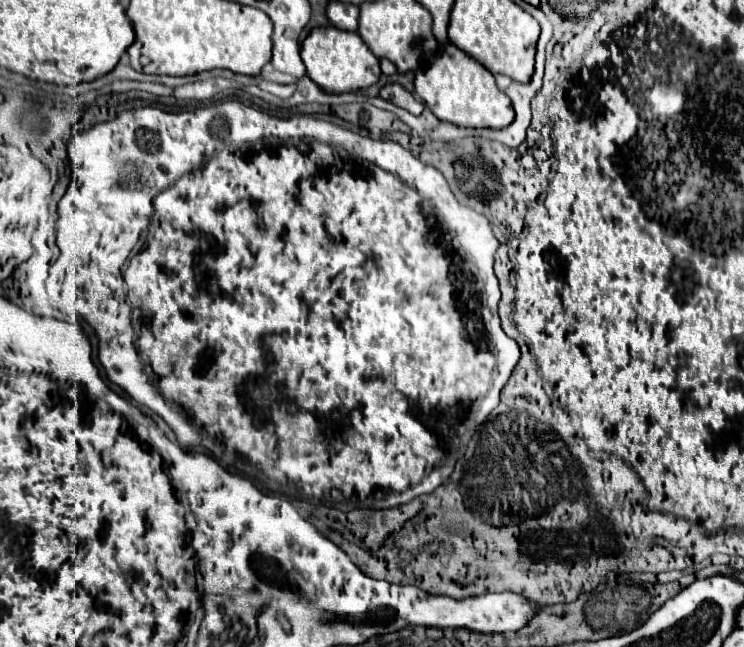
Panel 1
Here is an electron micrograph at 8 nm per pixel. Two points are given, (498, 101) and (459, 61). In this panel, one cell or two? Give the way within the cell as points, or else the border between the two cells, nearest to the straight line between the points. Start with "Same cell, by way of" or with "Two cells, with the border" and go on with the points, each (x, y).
Same cell, by way of (482, 90), (478, 76)

